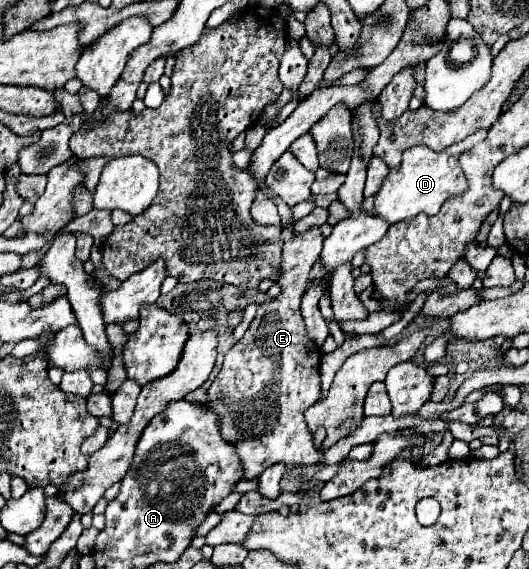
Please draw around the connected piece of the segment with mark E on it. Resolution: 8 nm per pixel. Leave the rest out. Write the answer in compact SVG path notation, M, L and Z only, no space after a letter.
M309 229L305 235L295 235L289 243L283 245L283 261L277 285L281 293L259 305L255 319L251 321L249 329L245 331L243 339L233 345L223 361L223 367L211 387L207 389L207 401L199 403L205 409L217 413L219 433L223 439L235 445L235 453L243 465L243 479L251 481L259 477L269 465L283 463L283 465L297 465L297 463L339 463L347 457L347 453L359 443L373 443L383 433L393 433L397 429L413 427L417 433L451 431L455 439L473 441L483 437L497 437L499 449L507 451L511 437L509 431L501 425L491 427L471 427L471 425L452 421L446 423L441 419L419 419L417 415L407 417L365 417L355 433L340 439L327 451L319 453L313 445L313 437L307 429L303 419L303 411L311 407L321 397L321 379L319 379L319 349L315 349L315 341L307 337L307 329L301 317L301 297L307 289L309 271L315 265L321 253L323 237L319 229Z

